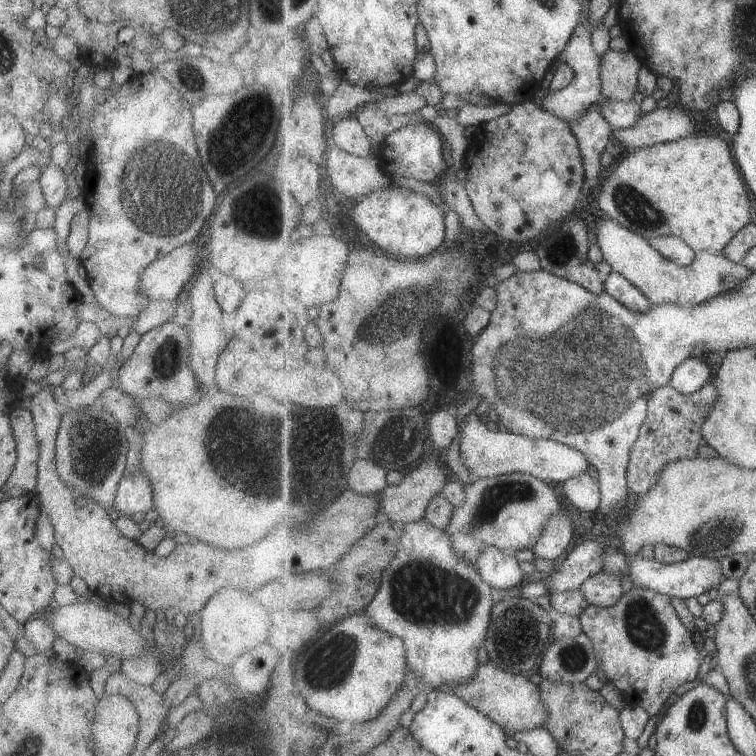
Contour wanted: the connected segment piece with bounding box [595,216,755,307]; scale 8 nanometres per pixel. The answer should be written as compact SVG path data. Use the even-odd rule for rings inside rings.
M609 216L596 223L598 231L595 242L602 252L603 259L614 272L623 274L637 286L653 305L674 303L683 307L695 307L716 295L731 291L749 278L755 270L749 270L745 263L732 262L723 253L702 251L696 261L687 267L678 266L674 261L661 255L649 239L632 232L613 221Z

